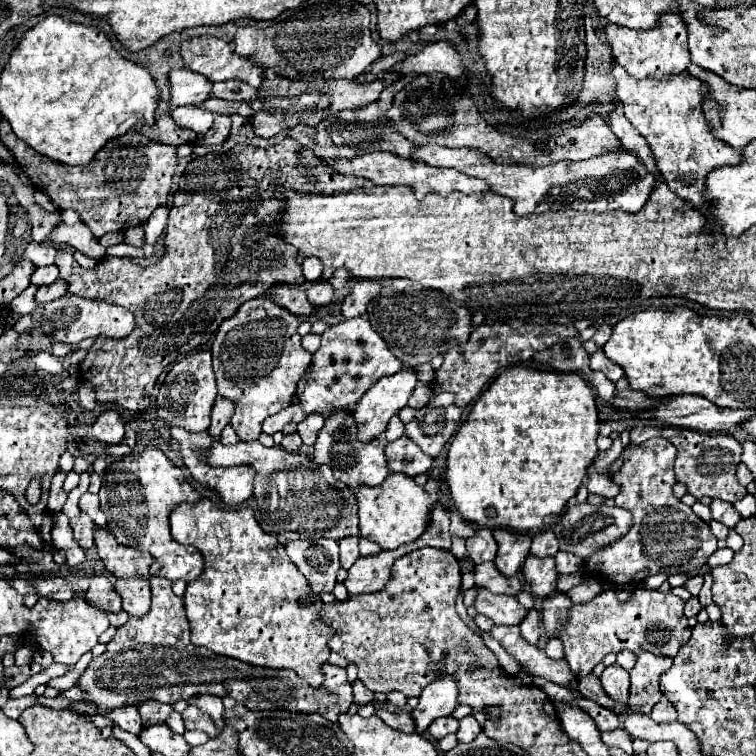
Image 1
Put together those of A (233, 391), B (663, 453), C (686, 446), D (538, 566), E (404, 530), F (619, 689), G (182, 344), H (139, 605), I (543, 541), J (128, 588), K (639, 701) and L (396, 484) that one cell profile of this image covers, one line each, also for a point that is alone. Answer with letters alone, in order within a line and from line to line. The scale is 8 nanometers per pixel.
A
B
C
D
E L
F
G
H J
I
K

